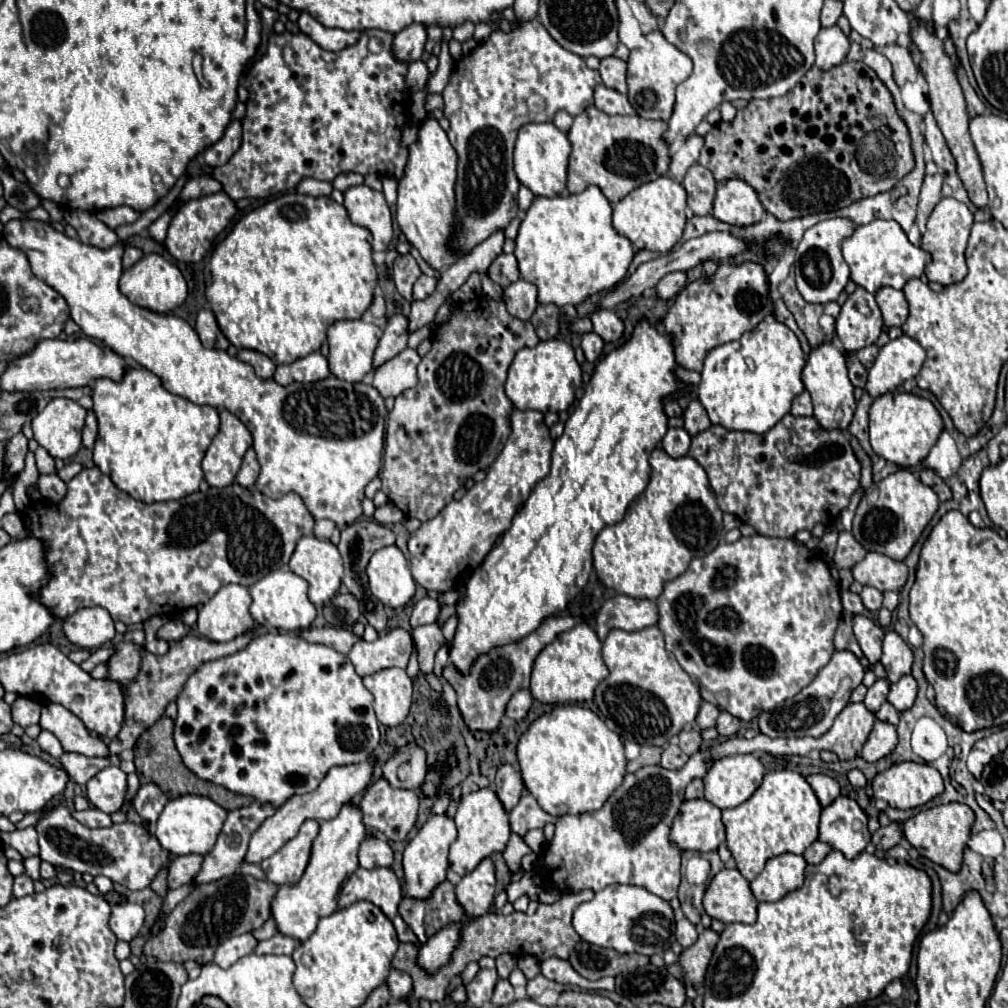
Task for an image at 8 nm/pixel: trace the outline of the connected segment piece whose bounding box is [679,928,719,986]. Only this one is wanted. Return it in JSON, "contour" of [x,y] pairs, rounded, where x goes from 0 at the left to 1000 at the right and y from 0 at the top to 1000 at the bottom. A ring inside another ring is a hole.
{"contour":[[[699,921],[693,925],[693,933],[688,938],[680,940],[678,946],[674,948],[674,954],[680,962],[680,972],[686,974],[688,978],[693,978],[697,974],[711,935],[713,935],[713,927],[705,921]]]}

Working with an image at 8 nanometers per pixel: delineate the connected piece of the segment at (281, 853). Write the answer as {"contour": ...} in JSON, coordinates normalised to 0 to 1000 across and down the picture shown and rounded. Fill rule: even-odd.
{"contour":[[[303,813],[293,831],[289,831],[281,841],[277,841],[269,851],[261,853],[259,861],[265,873],[275,879],[297,875],[307,857],[309,837],[314,825],[316,817],[313,813]]]}

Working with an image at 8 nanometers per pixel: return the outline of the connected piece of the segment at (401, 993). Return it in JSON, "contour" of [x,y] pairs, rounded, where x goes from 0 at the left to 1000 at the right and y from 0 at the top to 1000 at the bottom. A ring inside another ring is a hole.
{"contour":[[[388,962],[386,964],[386,970],[384,970],[384,976],[386,976],[386,982],[388,982],[388,988],[390,992],[402,992],[408,988],[408,968],[404,964],[398,964],[398,962]]]}

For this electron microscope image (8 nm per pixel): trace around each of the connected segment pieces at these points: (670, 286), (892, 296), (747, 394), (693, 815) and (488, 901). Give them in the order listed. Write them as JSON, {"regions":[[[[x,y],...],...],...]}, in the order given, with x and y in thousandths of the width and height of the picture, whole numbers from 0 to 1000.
{"regions":[[[[666,270],[666,272],[660,272],[654,282],[652,282],[652,292],[656,296],[668,296],[674,292],[674,288],[680,284],[680,270]]],[[[874,286],[870,292],[870,302],[876,310],[876,317],[880,323],[896,323],[896,319],[902,313],[902,304],[900,298],[896,294],[896,290],[888,288],[888,286]]],[[[757,317],[733,337],[709,343],[701,351],[695,367],[695,381],[691,383],[691,395],[707,421],[721,427],[755,431],[783,411],[787,395],[799,387],[795,377],[797,363],[799,351],[791,333],[777,319]]],[[[699,792],[678,796],[666,819],[664,831],[666,837],[670,837],[674,843],[711,843],[711,839],[719,835],[715,804],[701,796]]],[[[489,851],[477,853],[477,857],[457,871],[453,877],[453,893],[467,911],[479,909],[489,899],[491,891],[491,857]]]]}

